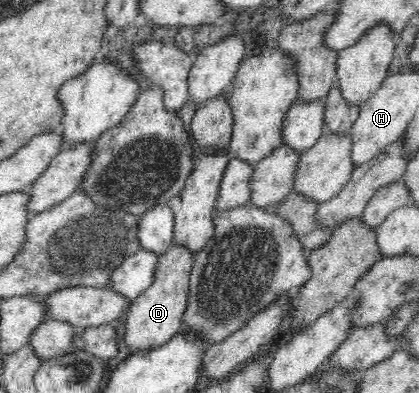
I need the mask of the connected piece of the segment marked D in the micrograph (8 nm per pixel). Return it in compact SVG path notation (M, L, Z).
M173 244L161 255L158 267L154 270L154 282L139 297L133 299L128 309L127 323L125 323L127 335L123 337L123 341L125 341L127 347L131 347L136 352L144 351L145 349L160 348L173 335L179 334L179 331L182 331L186 301L190 294L190 273L192 272L194 255L195 252L187 251L185 247L178 247L178 244Z

